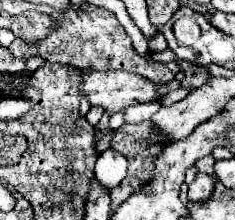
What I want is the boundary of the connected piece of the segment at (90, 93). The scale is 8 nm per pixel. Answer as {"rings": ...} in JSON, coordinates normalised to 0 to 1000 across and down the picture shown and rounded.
{"rings":[[[404,327],[353,336],[345,436],[370,436],[396,482],[430,482],[447,527],[481,527],[591,464],[677,464],[677,391],[557,327]]]}

